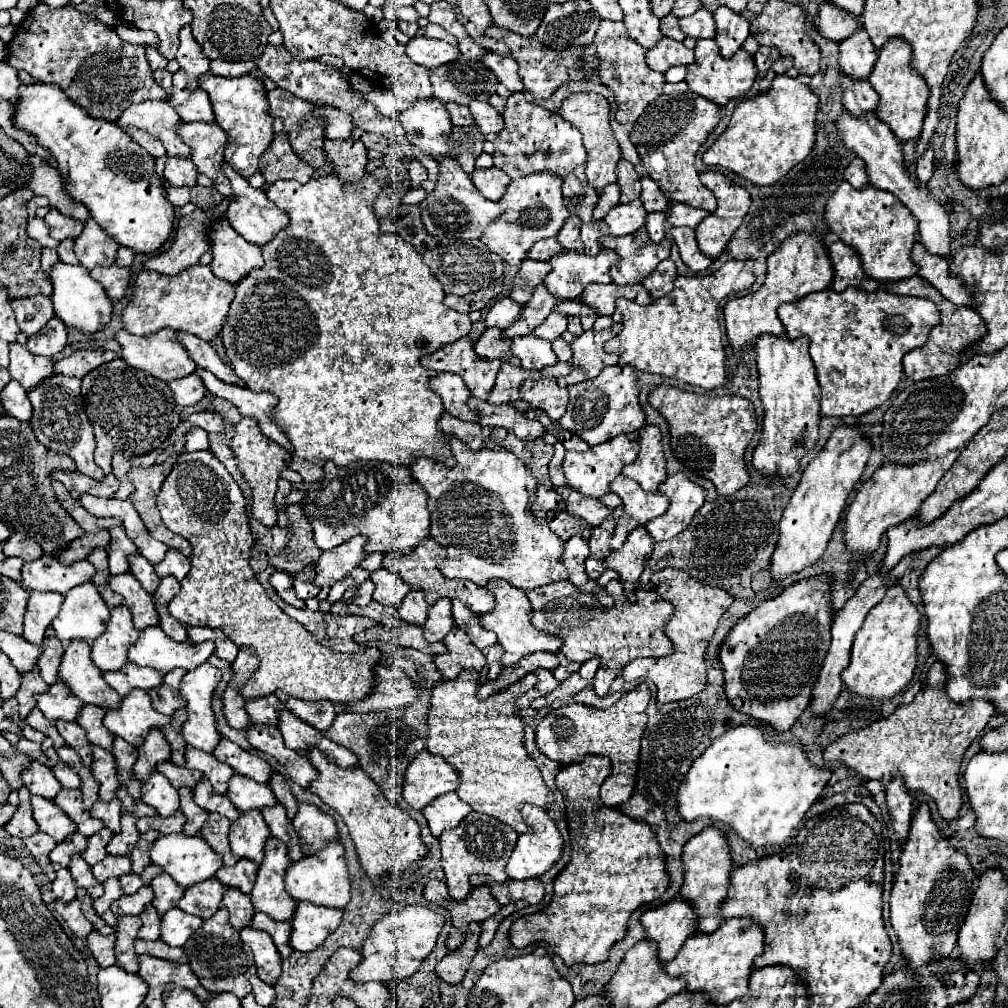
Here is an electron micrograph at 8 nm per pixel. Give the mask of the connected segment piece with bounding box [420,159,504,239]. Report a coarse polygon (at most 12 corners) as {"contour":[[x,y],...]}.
{"contour":[[452,159],[440,161],[424,229],[480,239],[504,213]]}

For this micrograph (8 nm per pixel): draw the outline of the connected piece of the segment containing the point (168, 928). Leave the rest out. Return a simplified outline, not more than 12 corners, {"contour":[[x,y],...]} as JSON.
{"contour":[[176,907],[162,917],[162,941],[182,947],[202,923]]}

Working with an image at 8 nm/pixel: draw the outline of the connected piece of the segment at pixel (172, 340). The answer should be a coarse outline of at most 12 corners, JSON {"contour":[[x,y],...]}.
{"contour":[[122,329],[120,357],[162,381],[182,379],[196,363],[176,331],[136,337]]}

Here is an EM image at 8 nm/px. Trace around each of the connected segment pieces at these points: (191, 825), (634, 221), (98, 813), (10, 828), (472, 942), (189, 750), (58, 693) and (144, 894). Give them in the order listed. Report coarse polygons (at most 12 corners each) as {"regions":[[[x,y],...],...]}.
{"regions":[[[180,787],[180,809],[188,819],[184,833],[200,833],[208,811],[194,803],[192,789]],[[636,199],[616,205],[604,221],[612,235],[636,233],[646,209]],[[120,799],[98,801],[90,811],[112,833],[120,833]],[[20,789],[16,817],[6,831],[18,839],[38,833],[32,819],[30,791]],[[472,923],[466,941],[436,965],[452,985],[464,979],[478,951],[480,925]],[[186,747],[186,767],[202,771],[220,795],[234,771],[214,755]],[[58,681],[38,699],[48,721],[72,723],[84,703]],[[144,887],[134,895],[124,895],[112,913],[140,915],[154,899],[152,887]]]}

